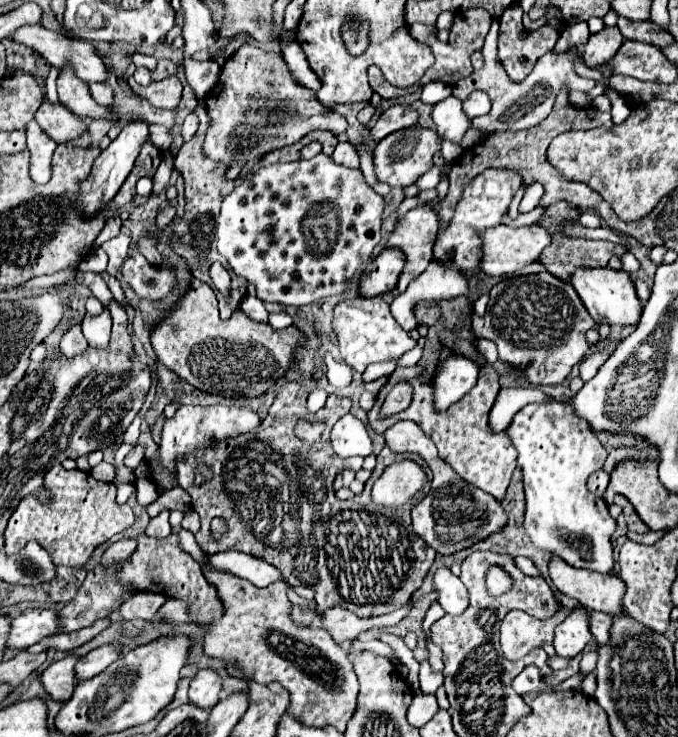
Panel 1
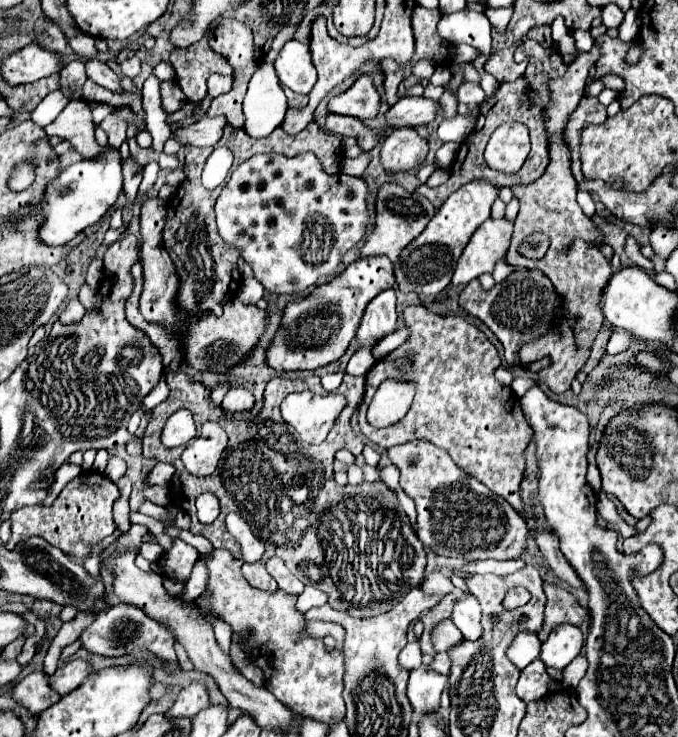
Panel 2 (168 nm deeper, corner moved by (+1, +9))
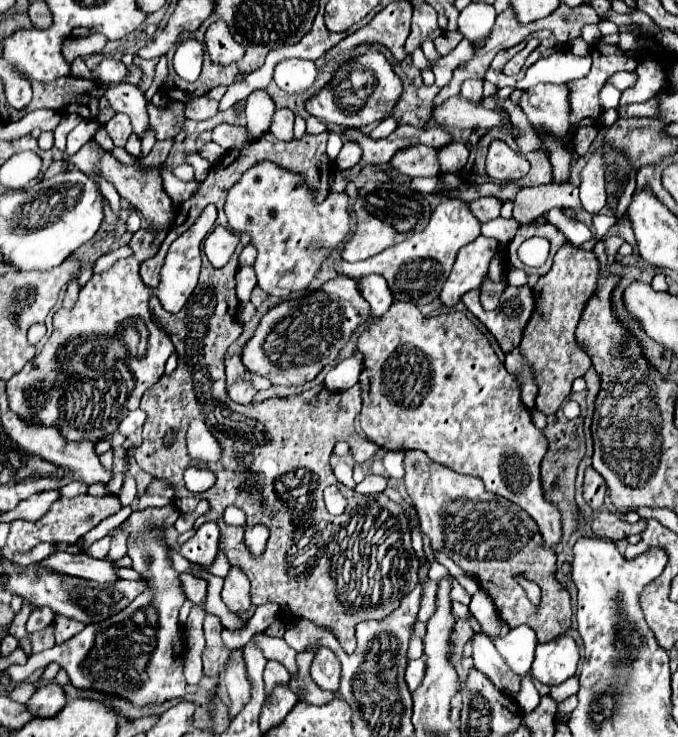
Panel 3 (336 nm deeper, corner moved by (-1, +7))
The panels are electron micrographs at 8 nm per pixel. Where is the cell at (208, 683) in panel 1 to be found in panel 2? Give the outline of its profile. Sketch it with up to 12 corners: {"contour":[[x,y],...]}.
{"contour":[[199,680],[185,686],[169,716],[195,716],[209,692]]}

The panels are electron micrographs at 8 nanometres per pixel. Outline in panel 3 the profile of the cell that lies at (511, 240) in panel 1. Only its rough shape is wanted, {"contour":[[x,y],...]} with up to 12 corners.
{"contour":[[479,236],[457,252],[439,294],[453,308],[481,286],[497,240]]}

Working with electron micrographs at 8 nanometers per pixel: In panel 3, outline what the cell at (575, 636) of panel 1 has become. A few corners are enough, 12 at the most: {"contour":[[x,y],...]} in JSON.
{"contour":[[571,636],[539,644],[531,674],[547,686],[575,676]]}

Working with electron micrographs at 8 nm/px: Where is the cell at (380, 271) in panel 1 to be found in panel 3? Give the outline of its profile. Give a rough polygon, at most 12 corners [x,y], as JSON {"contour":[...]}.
{"contour":[[357,280],[269,308],[241,362],[305,384],[369,318]]}

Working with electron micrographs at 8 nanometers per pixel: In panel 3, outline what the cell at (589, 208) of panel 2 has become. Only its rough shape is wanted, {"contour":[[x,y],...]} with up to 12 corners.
{"contour":[[603,148],[581,170],[581,204],[597,214],[607,204]]}

